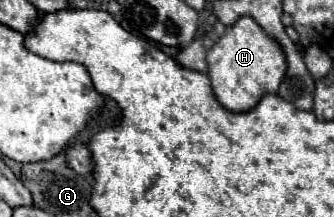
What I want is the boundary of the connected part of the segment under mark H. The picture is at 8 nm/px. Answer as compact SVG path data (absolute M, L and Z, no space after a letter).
M240 17L206 55L208 77L220 105L232 113L244 113L258 105L264 93L276 93L286 73L282 47L270 39L252 17Z

